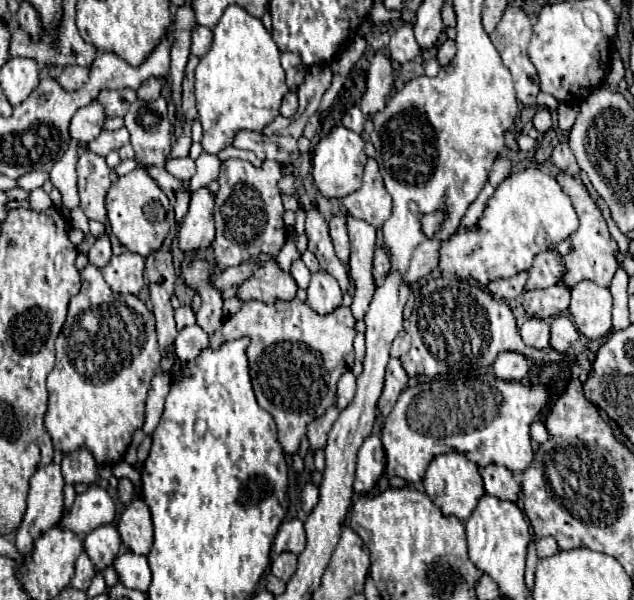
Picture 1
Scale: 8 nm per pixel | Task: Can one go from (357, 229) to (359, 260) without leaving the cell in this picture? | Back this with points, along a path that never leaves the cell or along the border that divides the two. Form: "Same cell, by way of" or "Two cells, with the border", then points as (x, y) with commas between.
Same cell, by way of (363, 245)

